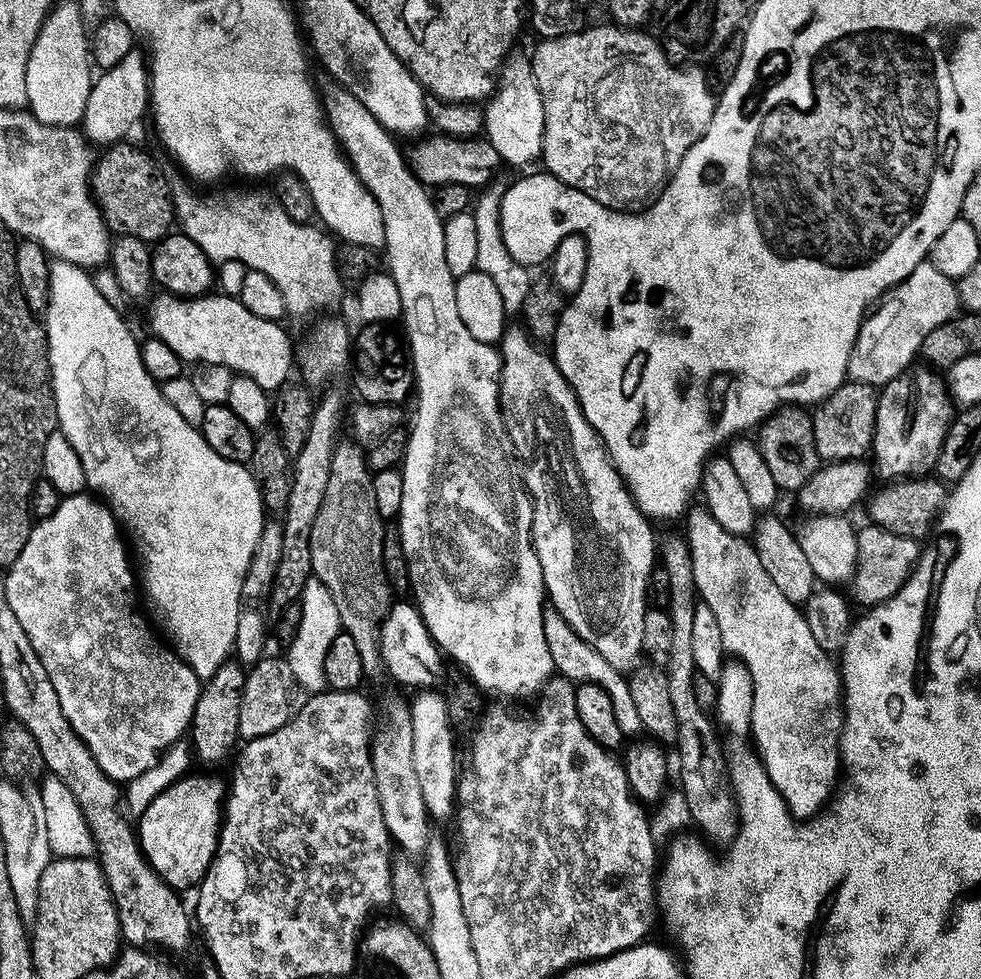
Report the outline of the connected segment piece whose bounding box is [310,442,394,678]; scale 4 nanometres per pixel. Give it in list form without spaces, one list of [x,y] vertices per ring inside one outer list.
[[[355,442],[337,443],[330,462],[330,483],[326,498],[318,509],[318,518],[310,530],[312,575],[330,590],[338,606],[340,627],[358,646],[365,677],[380,672],[380,624],[388,617],[394,593],[383,565],[385,517],[378,514],[374,502],[372,473],[368,471],[365,451]]]

